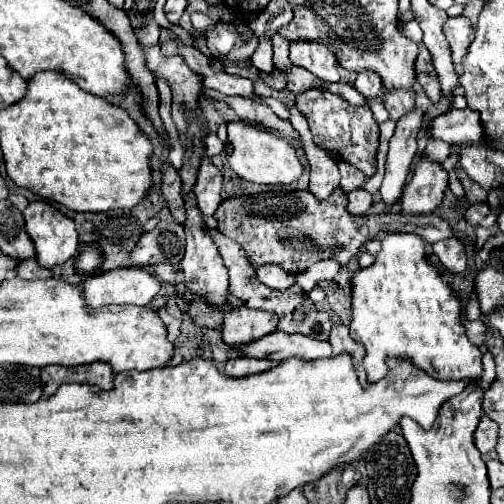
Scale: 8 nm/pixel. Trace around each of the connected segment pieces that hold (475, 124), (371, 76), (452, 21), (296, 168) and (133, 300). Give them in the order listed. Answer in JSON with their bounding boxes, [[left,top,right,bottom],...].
[[425,108,483,144],[355,70,383,98],[445,16,473,64],[227,120,303,184],[83,268,161,306]]

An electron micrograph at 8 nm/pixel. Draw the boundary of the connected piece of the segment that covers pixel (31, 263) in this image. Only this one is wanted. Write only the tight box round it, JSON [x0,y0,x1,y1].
[15,258,53,280]

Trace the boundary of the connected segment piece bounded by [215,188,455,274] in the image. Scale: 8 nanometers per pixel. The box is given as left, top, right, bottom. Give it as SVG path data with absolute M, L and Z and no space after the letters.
M309 190L293 192L261 192L251 196L235 196L221 202L215 212L219 232L233 242L241 244L249 262L257 268L261 264L277 264L287 272L305 272L311 264L333 258L345 266L359 254L363 242L377 238L383 232L415 232L427 242L439 242L455 236L449 224L437 214L403 214L385 212L369 216L351 216L347 210L347 196L343 190L335 190L327 200L319 202Z

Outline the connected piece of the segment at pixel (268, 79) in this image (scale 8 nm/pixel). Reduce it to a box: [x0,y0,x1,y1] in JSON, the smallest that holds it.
[259,68,287,90]

